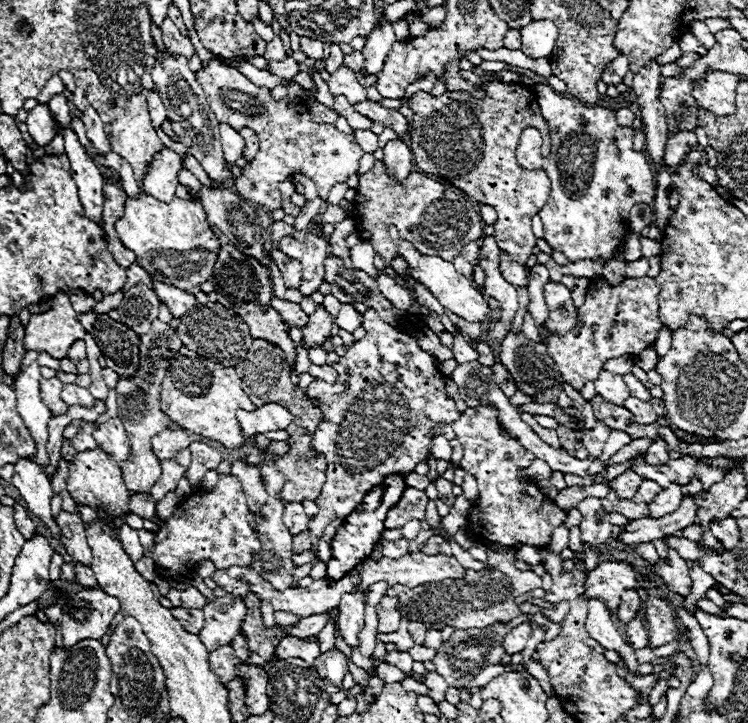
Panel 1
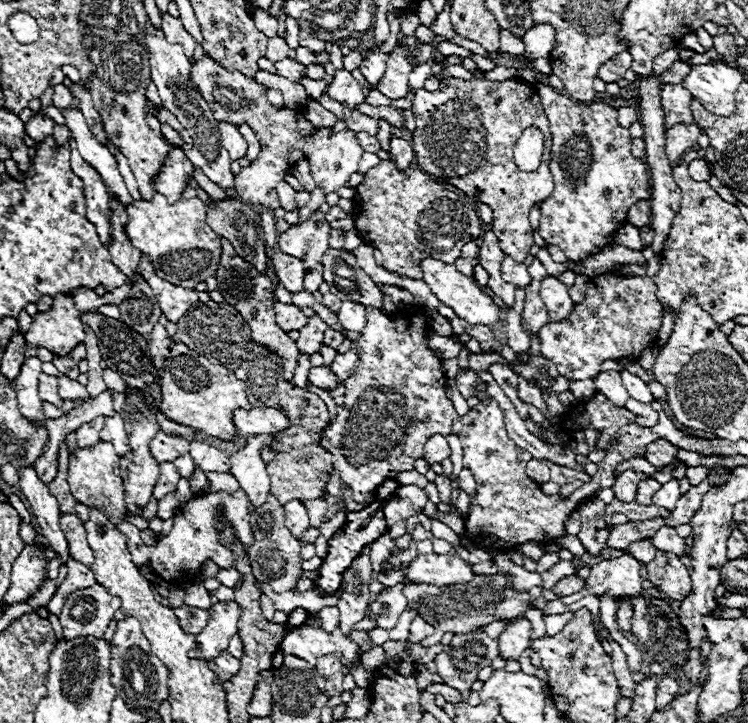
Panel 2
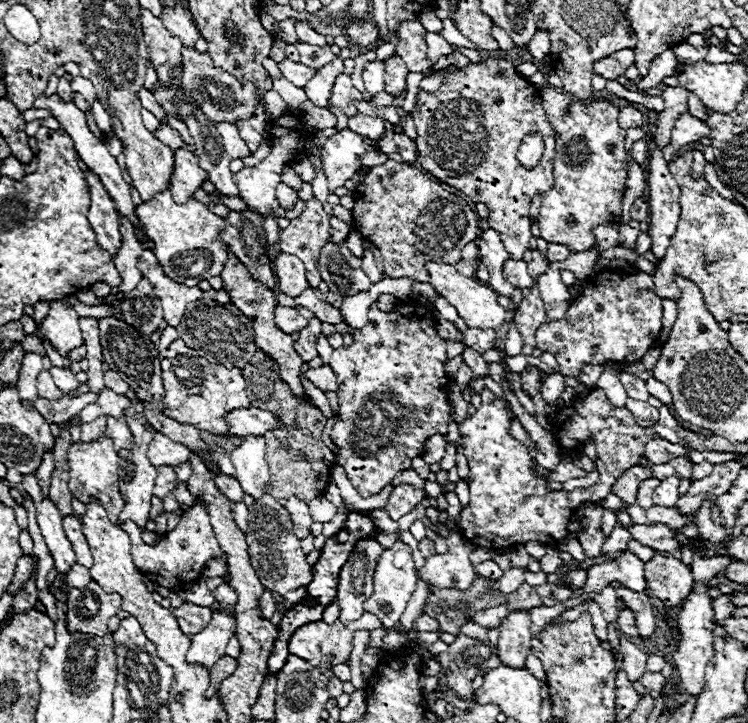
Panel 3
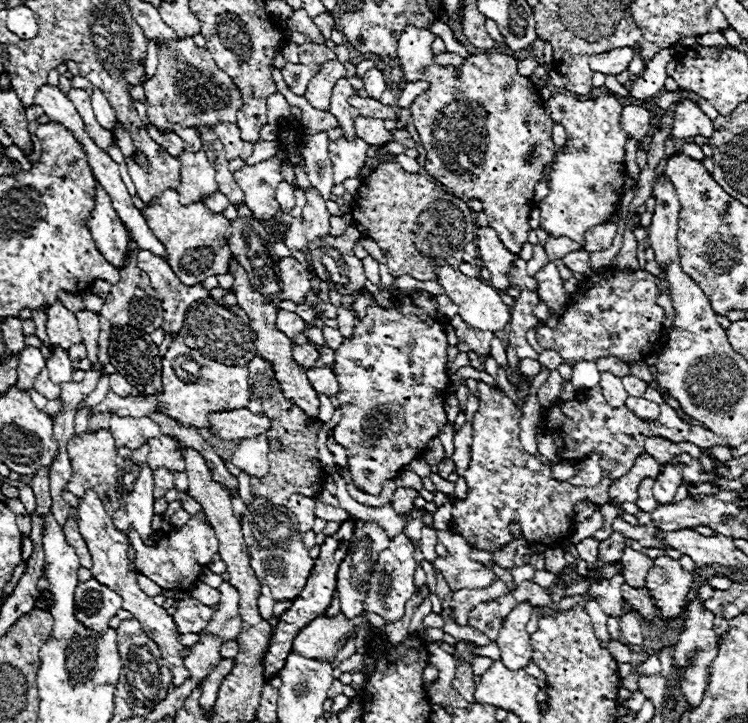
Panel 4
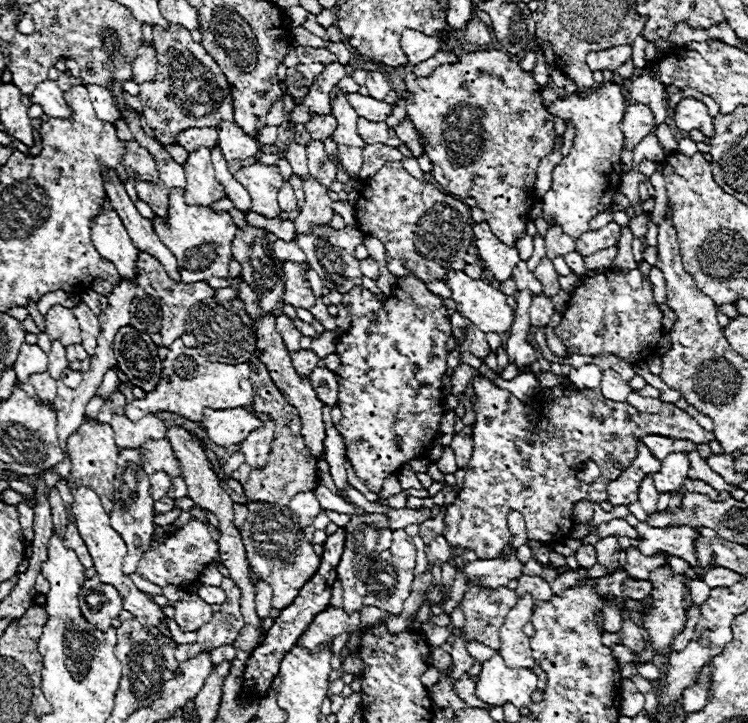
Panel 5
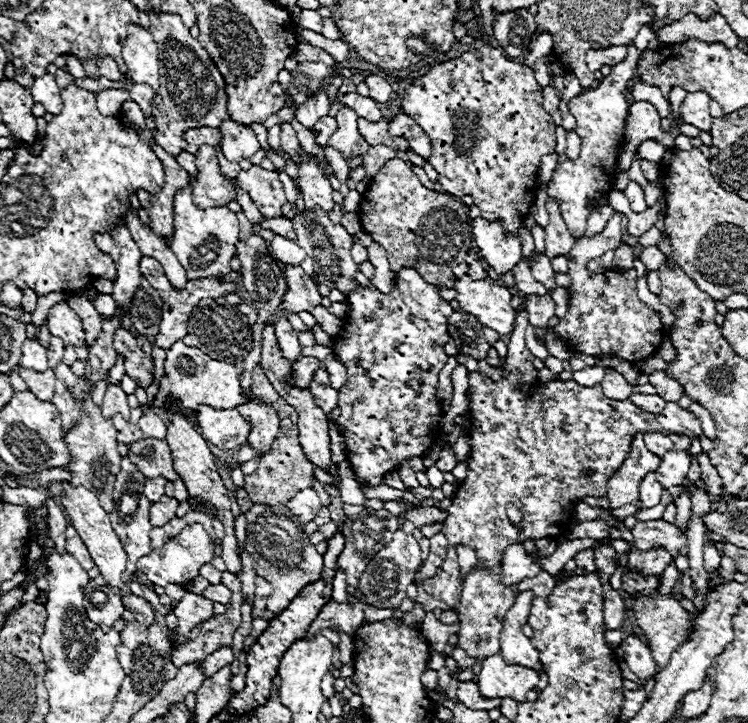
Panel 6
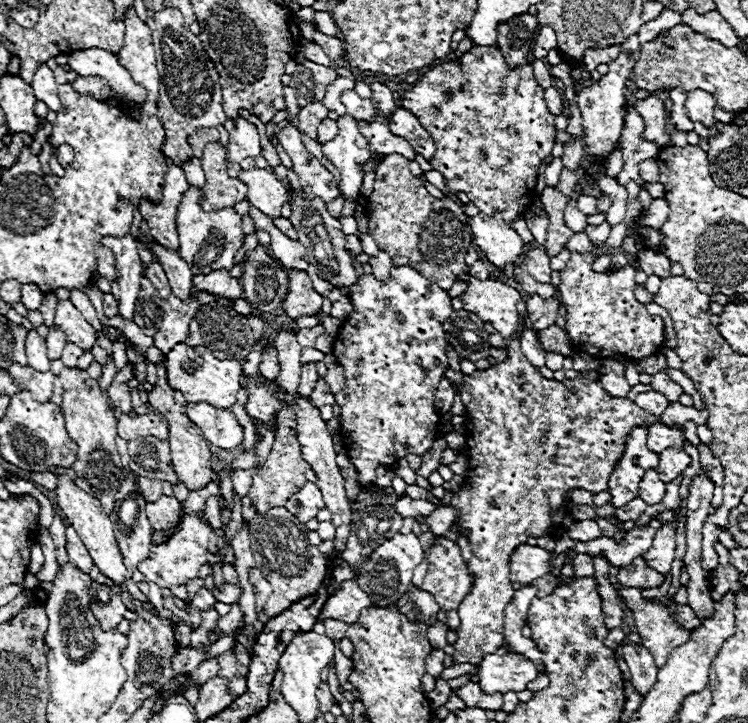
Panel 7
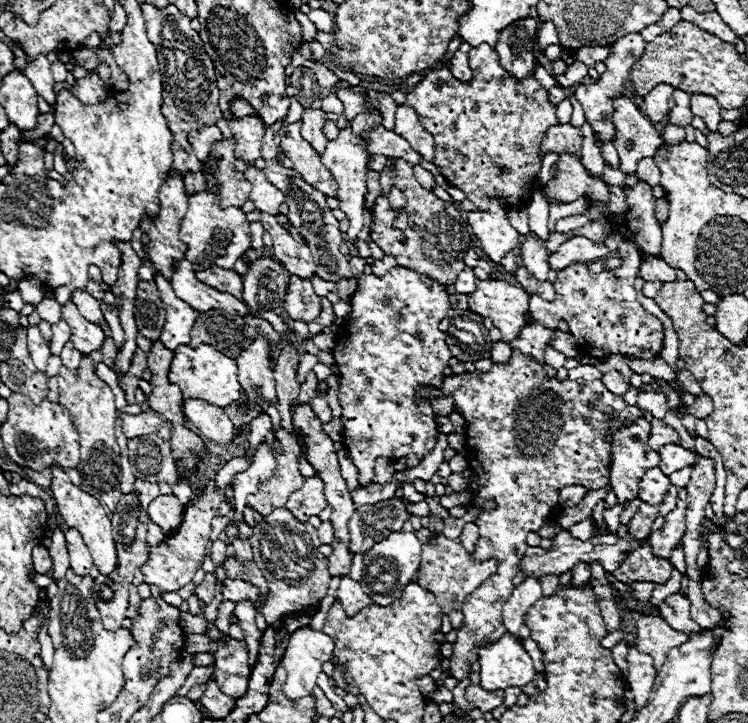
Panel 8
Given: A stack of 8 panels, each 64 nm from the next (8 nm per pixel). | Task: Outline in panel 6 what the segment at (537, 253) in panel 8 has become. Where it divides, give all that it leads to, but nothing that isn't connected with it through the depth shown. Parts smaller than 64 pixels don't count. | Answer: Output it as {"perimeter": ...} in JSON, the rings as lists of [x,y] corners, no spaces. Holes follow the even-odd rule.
{"perimeter":[[[544,254],[536,256],[534,262],[530,264],[530,270],[532,270],[532,276],[542,282],[544,286],[548,286],[548,290],[554,290],[556,288],[556,282],[554,282],[554,270],[550,266],[550,258],[546,258]]]}

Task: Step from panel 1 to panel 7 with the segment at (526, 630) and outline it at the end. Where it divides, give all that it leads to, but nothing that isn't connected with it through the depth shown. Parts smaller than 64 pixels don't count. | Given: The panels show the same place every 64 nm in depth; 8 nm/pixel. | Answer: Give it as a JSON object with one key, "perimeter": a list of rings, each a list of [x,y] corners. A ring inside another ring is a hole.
{"perimeter":[[[530,584],[516,590],[512,602],[508,602],[508,606],[504,608],[504,640],[510,644],[512,650],[516,650],[516,652],[524,654],[528,660],[532,660],[534,666],[538,668],[538,672],[544,672],[542,660],[540,660],[542,652],[538,650],[536,642],[522,636],[522,626],[526,624],[528,606],[536,596],[538,596],[538,590]]]}

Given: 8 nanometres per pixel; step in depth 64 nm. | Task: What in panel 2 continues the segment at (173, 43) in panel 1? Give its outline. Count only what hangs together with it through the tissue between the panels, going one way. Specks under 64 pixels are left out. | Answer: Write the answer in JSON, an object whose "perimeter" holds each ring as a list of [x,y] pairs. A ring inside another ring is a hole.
{"perimeter":[[[168,12],[162,16],[162,30],[164,30],[164,34],[166,34],[166,38],[170,40],[170,42],[180,42],[182,46],[184,46],[184,52],[188,54],[188,56],[192,56],[194,54],[194,48],[196,48],[196,40],[192,38],[192,34],[188,34],[186,30],[184,30],[184,24],[182,24],[182,18],[178,16],[178,18],[174,18],[174,16],[170,16]]]}

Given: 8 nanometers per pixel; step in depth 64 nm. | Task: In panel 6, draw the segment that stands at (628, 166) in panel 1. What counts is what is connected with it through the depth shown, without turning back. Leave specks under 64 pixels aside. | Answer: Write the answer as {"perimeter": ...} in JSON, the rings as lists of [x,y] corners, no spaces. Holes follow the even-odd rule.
{"perimeter":[[[628,44],[628,56],[618,62],[616,66],[612,66],[612,72],[600,80],[598,86],[588,88],[586,92],[582,92],[580,96],[572,98],[568,102],[570,112],[576,118],[576,132],[582,138],[582,148],[580,148],[580,156],[576,160],[566,160],[562,164],[558,164],[558,168],[554,170],[548,194],[558,198],[560,202],[560,210],[562,210],[562,218],[568,226],[568,230],[572,232],[574,238],[582,236],[586,230],[586,218],[590,216],[590,210],[586,208],[588,200],[598,200],[600,196],[604,196],[608,190],[608,186],[614,182],[614,168],[616,166],[616,156],[620,152],[622,146],[622,130],[626,124],[626,116],[628,116],[628,102],[626,102],[626,84],[628,80],[632,80],[634,70],[636,70],[636,62],[638,62],[638,50],[632,44]]]}

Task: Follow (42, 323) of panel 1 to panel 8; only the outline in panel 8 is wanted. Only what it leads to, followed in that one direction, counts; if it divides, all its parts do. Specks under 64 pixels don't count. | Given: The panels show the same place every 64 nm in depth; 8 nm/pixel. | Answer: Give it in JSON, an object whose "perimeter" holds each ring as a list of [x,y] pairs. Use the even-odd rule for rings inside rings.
{"perimeter":[[[70,300],[62,306],[62,320],[68,322],[70,326],[70,342],[76,346],[76,350],[80,350],[82,354],[90,354],[92,350],[98,350],[106,338],[104,330],[100,328],[100,324],[88,322],[76,308],[76,304]]]}

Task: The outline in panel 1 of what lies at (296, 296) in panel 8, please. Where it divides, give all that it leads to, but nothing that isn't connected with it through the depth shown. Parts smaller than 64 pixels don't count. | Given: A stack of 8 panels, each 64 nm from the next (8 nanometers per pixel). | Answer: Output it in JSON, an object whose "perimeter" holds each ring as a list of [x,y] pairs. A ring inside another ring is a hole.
{"perimeter":[[[270,250],[270,256],[272,256],[274,264],[278,266],[282,278],[284,278],[286,288],[298,288],[300,280],[302,280],[302,266],[300,266],[300,262],[288,258],[280,250]]]}

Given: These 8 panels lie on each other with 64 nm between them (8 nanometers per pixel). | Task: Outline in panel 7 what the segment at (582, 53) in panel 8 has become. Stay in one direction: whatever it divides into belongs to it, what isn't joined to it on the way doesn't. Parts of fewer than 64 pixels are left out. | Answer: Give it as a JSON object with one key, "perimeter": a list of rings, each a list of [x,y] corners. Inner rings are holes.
{"perimeter":[[[606,46],[606,48],[588,48],[582,54],[582,64],[588,70],[596,70],[598,64],[606,64],[612,58],[616,58],[620,54],[620,46]]]}

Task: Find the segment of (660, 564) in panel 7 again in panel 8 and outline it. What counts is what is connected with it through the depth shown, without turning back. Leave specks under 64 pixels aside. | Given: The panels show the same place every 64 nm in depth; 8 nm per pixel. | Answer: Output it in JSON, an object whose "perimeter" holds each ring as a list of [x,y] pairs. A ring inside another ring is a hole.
{"perimeter":[[[682,488],[678,492],[676,508],[670,514],[664,516],[662,528],[650,534],[650,544],[652,544],[656,556],[670,558],[670,552],[672,552],[674,544],[686,532],[686,510],[688,510],[688,492],[686,492],[686,488]]]}

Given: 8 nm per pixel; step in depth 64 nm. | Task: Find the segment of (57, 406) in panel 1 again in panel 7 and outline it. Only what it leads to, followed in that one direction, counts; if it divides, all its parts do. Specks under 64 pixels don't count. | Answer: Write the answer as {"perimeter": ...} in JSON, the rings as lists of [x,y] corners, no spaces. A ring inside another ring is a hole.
{"perimeter":[[[10,366],[6,368],[8,374],[12,374],[12,378],[16,380],[18,388],[20,390],[28,390],[32,392],[32,398],[36,402],[46,402],[50,400],[52,396],[52,382],[54,382],[54,374],[48,372],[48,374],[40,374],[32,368],[26,368],[26,366]]]}

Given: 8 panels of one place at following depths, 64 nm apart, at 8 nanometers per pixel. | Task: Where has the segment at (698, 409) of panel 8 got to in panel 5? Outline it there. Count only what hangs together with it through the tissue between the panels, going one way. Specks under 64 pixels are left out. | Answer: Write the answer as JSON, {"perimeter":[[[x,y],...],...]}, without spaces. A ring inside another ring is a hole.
{"perimeter":[[[518,292],[518,306],[514,308],[514,322],[512,322],[512,330],[508,332],[506,338],[506,352],[510,356],[510,362],[516,364],[518,374],[526,374],[530,372],[530,364],[534,362],[534,350],[530,348],[530,344],[526,342],[526,332],[530,328],[530,316],[528,316],[528,308],[532,302],[532,294],[530,292]],[[482,376],[472,378],[472,388],[476,394],[476,422],[472,426],[474,438],[474,454],[468,462],[466,480],[462,490],[458,492],[454,504],[448,506],[444,516],[442,536],[450,542],[450,546],[466,546],[476,552],[478,558],[496,558],[502,550],[512,542],[512,534],[508,530],[506,516],[510,510],[522,512],[526,520],[526,530],[530,540],[542,542],[558,542],[566,538],[574,526],[572,508],[578,500],[602,502],[606,500],[606,486],[612,478],[618,478],[620,472],[628,466],[628,462],[636,456],[636,442],[648,434],[664,434],[668,438],[686,438],[694,444],[712,442],[714,434],[704,430],[690,414],[680,410],[676,404],[666,402],[664,409],[658,414],[640,414],[628,402],[612,402],[602,396],[600,388],[576,388],[570,386],[570,392],[562,386],[552,388],[552,400],[536,400],[538,420],[530,424],[530,416],[526,414],[526,402],[518,400],[512,392],[494,386],[490,380]],[[596,462],[600,468],[600,476],[592,484],[584,484],[576,478],[576,472],[582,464]],[[472,580],[462,596],[462,614],[466,624],[462,628],[464,642],[482,642],[484,646],[500,648],[500,626],[512,606],[516,606],[516,592],[508,588],[484,588]]]}

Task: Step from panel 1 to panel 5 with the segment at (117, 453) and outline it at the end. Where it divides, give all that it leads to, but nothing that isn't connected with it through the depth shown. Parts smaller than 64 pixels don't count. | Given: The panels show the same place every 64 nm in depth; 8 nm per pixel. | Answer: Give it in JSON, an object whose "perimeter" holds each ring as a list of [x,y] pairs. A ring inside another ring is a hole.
{"perimeter":[[[114,414],[110,420],[110,426],[116,434],[116,444],[120,448],[136,448],[136,446],[144,444],[146,440],[156,440],[156,438],[166,436],[164,422],[160,418],[156,418],[154,414],[146,414],[138,422],[130,422],[128,418]]]}

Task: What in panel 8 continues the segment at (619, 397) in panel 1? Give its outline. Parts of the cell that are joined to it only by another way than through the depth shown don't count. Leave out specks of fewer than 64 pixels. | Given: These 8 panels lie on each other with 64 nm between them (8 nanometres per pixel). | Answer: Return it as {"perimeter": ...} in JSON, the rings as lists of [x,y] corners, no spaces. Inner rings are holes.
{"perimeter":[[[608,372],[608,374],[604,374],[602,376],[602,382],[604,382],[604,386],[608,386],[608,390],[612,390],[612,394],[616,394],[616,396],[624,396],[626,392],[628,392],[628,384],[626,384],[626,380],[620,376],[620,372]]]}

